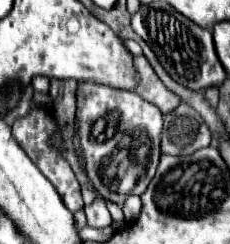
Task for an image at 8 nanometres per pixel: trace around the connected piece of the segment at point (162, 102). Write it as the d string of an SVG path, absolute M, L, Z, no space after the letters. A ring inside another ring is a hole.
M143 55L135 57L135 69L137 69L137 75L139 75L137 93L143 99L147 99L149 103L157 105L163 115L171 113L181 103L181 99L161 83L161 79L157 77L157 73L153 71L153 67L149 65L149 61Z

